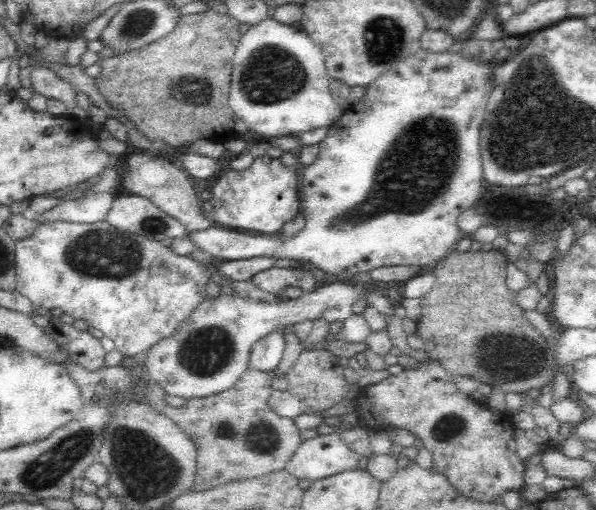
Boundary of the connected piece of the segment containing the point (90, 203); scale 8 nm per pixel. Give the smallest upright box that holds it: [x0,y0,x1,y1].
[32,191,117,225]

